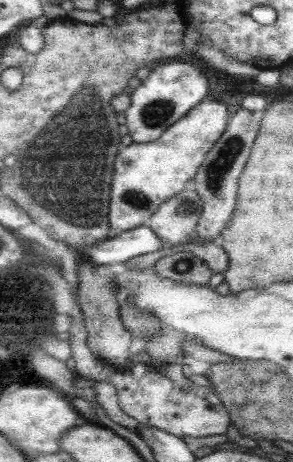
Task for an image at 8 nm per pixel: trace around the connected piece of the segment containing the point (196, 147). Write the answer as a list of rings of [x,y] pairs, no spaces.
[[[202,99],[197,105],[170,124],[168,128],[156,140],[148,142],[130,143],[126,148],[117,152],[114,164],[112,165],[112,178],[109,184],[109,202],[107,208],[107,223],[111,235],[124,233],[131,228],[145,224],[145,220],[154,212],[154,209],[174,196],[176,192],[184,188],[184,184],[192,178],[196,168],[200,166],[204,155],[218,137],[224,132],[228,122],[228,108],[220,102],[206,102]]]

